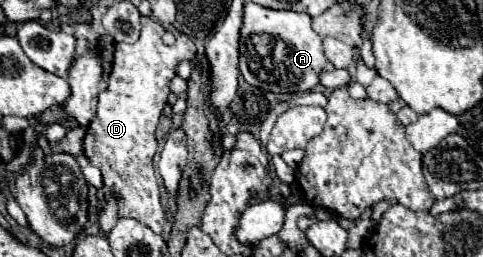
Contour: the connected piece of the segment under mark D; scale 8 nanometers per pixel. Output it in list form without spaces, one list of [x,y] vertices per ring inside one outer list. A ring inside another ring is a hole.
[[[141,17],[141,37],[131,45],[115,45],[113,71],[107,89],[99,93],[97,115],[85,135],[85,155],[105,177],[105,185],[99,189],[101,205],[107,203],[109,191],[113,189],[119,201],[119,217],[143,221],[153,233],[161,233],[165,223],[153,169],[153,155],[157,153],[155,129],[171,93],[169,81],[177,75],[177,65],[183,59],[189,61],[195,57],[195,43],[187,35],[179,35],[173,45],[165,45],[161,41],[163,33],[165,27],[159,21]]]

